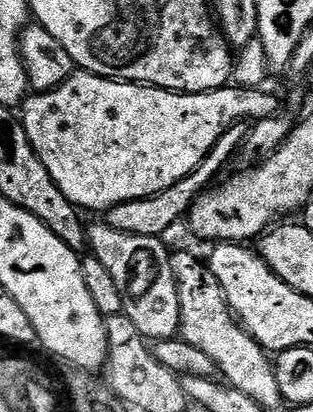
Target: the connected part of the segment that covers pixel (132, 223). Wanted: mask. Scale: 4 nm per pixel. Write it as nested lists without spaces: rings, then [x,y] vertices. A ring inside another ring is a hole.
[[[241,128],[226,129],[224,135],[220,135],[220,139],[216,139],[212,151],[208,151],[208,155],[204,155],[204,159],[200,159],[200,163],[196,163],[193,171],[188,175],[184,175],[184,179],[180,179],[180,183],[172,183],[172,187],[168,187],[163,193],[157,193],[144,199],[132,199],[128,203],[112,206],[111,209],[105,210],[105,224],[111,225],[116,231],[128,235],[165,238],[167,236],[166,232],[181,217],[183,220],[189,214],[191,207],[194,205],[194,200],[219,180],[218,172],[229,163],[230,157],[232,161],[232,158],[237,154],[243,136],[244,133]]]

